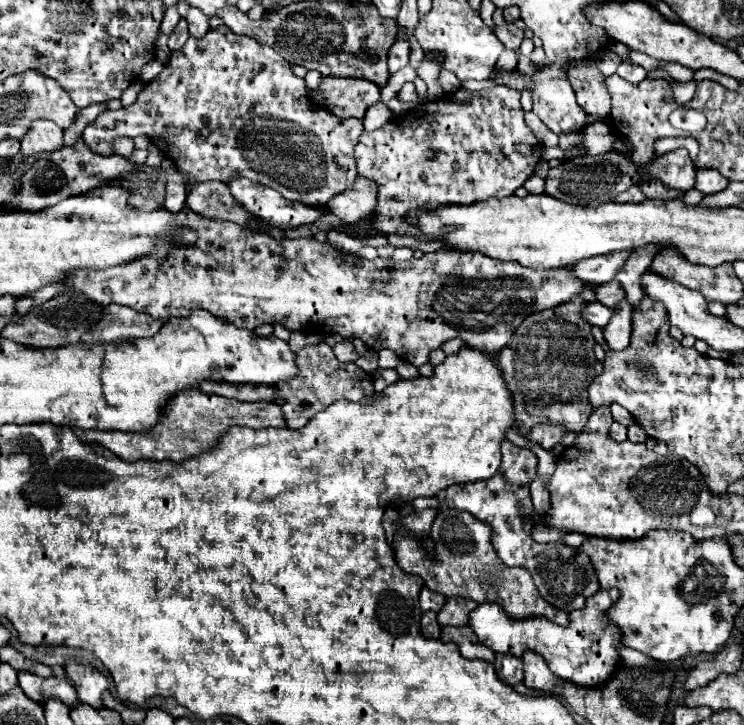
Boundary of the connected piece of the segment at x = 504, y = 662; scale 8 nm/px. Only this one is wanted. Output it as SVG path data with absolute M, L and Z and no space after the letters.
M496 655L494 669L496 669L498 677L500 677L504 683L508 683L508 685L522 683L522 659L520 659L520 657Z

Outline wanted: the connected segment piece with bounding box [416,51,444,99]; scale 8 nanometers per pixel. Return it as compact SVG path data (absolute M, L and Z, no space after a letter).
M428 51L424 53L424 59L420 63L420 67L416 69L418 77L426 83L428 91L428 99L436 99L438 97L438 67L444 61L444 53L442 51Z

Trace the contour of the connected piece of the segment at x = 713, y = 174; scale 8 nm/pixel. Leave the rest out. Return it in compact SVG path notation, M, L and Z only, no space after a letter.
M698 171L696 173L696 189L702 191L704 195L718 193L726 187L728 187L728 179L724 179L724 175L720 175L718 171Z

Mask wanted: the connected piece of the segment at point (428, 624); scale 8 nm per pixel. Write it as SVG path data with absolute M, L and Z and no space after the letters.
M428 611L422 615L422 635L428 639L440 639L442 635L442 627L436 621L436 613Z

